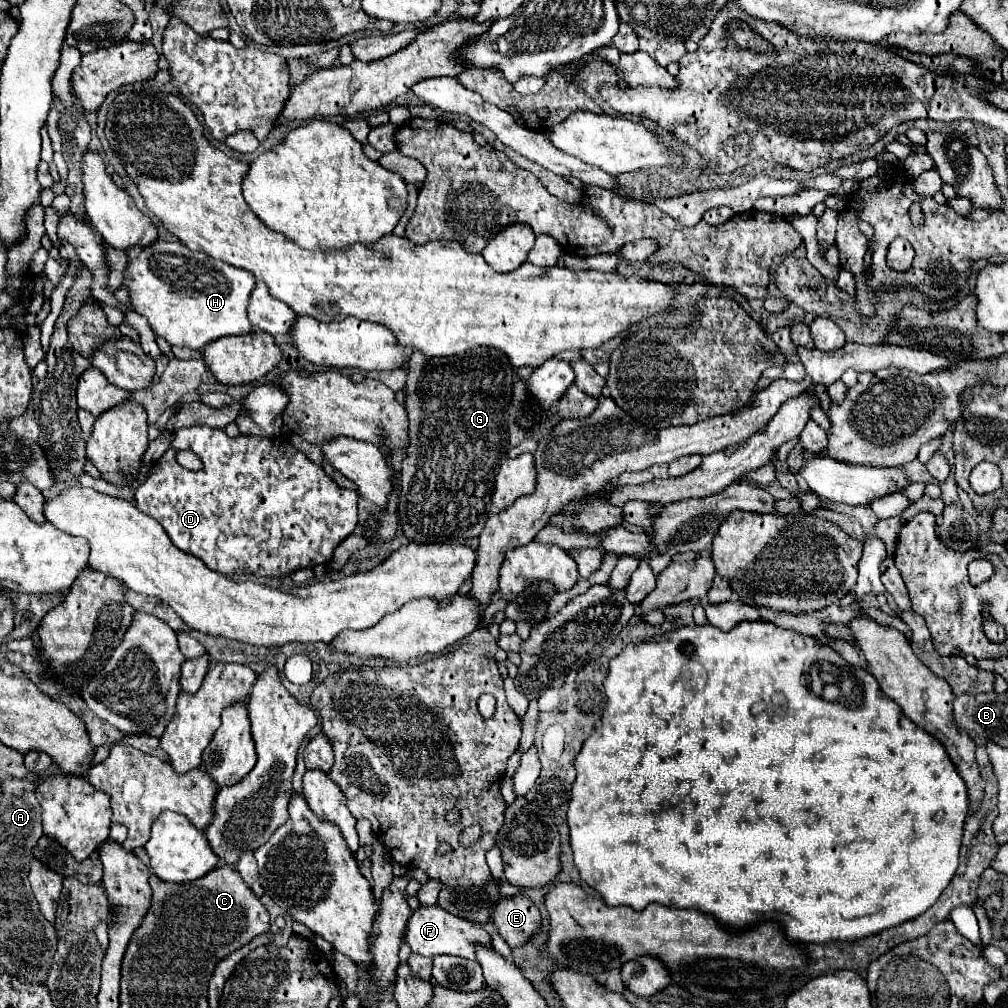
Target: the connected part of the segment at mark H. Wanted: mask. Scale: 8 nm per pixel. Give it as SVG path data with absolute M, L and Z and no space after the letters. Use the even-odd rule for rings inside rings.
M157 241L149 247L145 247L135 261L127 265L129 281L127 291L131 299L133 311L143 315L149 323L155 335L165 339L171 347L189 347L189 349L203 349L207 343L227 337L227 335L243 335L253 331L249 319L247 319L247 303L249 293L255 285L255 277L247 273L245 269L235 269L231 265L225 265L223 261L215 261L207 257L207 253L191 251L179 241Z

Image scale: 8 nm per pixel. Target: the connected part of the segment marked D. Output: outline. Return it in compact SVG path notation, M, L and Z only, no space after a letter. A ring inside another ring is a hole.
M185 427L173 433L173 441L171 447L153 463L151 475L149 479L137 487L135 491L135 505L149 517L153 517L155 521L159 521L163 525L163 529L167 531L169 539L175 543L175 547L179 547L181 551L187 551L189 555L199 557L203 563L207 563L209 569L223 573L227 577L233 575L255 575L255 577L289 577L291 573L299 571L299 569L307 569L307 567L315 567L315 565L323 565L329 563L333 559L333 551L341 545L341 541L345 537L349 537L355 527L357 527L357 493L349 491L349 489L341 489L337 487L335 481L331 481L321 465L311 463L301 451L297 451L287 437L275 437L275 439L261 439L261 437L247 437L247 435L239 435L239 437L227 437L227 433L223 429L211 429L211 427ZM187 449L187 451L195 451L195 455L201 457L203 461L203 469L201 471L189 471L185 467L181 467L175 459L177 451Z

